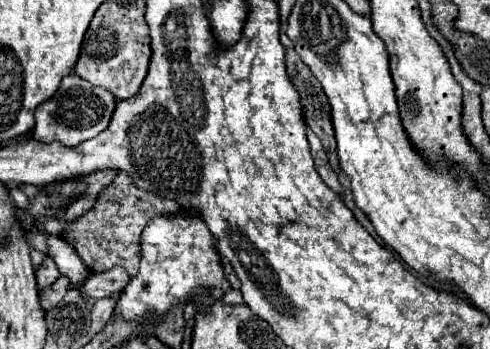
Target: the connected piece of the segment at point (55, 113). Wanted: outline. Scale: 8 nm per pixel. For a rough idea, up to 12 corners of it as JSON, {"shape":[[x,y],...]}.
{"shape":[[78,75],[36,109],[32,137],[68,147],[108,127],[116,99]]}

